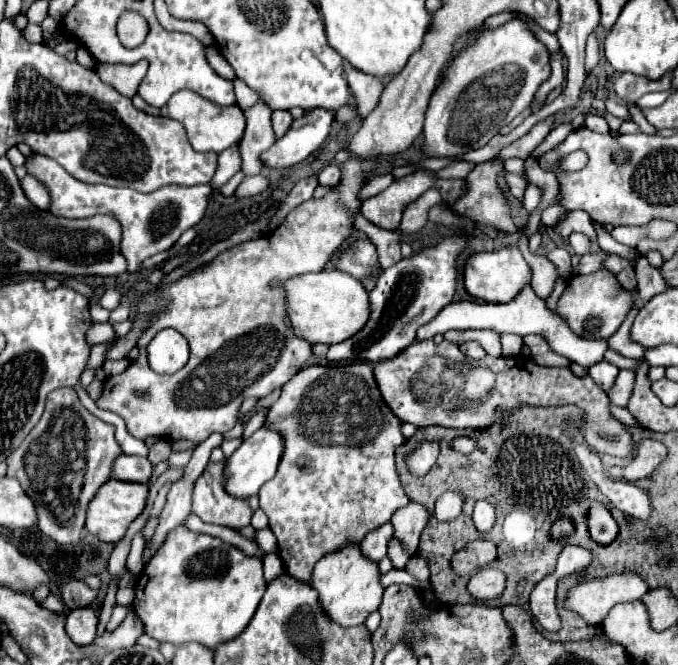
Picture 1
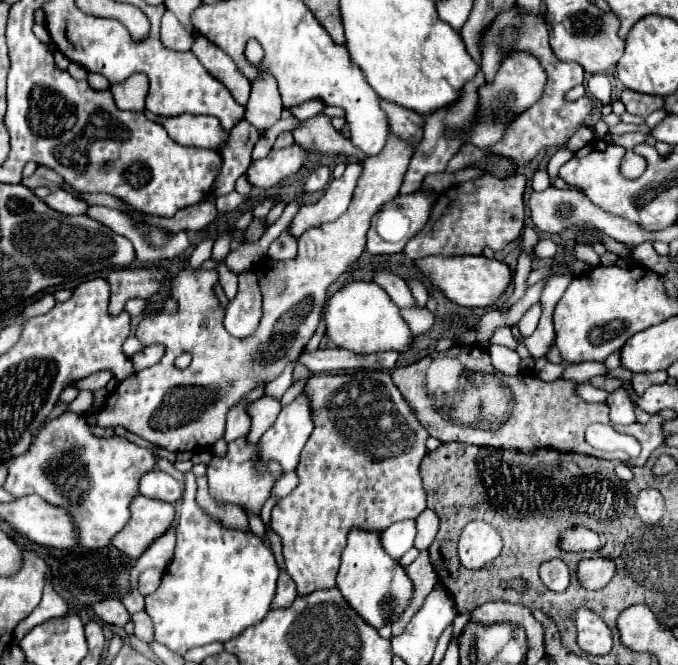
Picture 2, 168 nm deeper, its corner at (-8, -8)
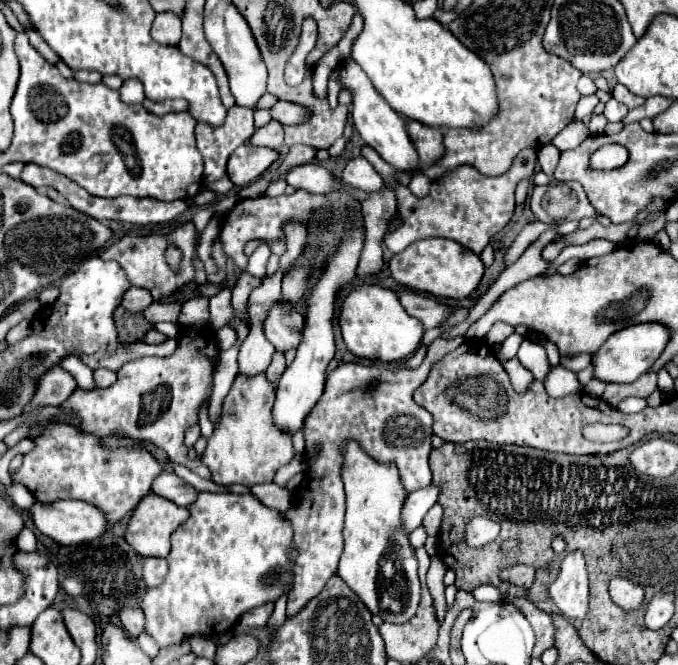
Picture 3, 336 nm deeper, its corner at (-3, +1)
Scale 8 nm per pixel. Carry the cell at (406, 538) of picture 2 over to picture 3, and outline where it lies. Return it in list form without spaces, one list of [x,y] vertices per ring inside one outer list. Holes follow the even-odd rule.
[[[430,484],[428,488],[416,490],[406,498],[404,510],[400,514],[400,524],[406,534],[410,534],[422,524],[422,518],[426,516],[426,512],[436,504],[436,496],[438,496],[438,488]]]

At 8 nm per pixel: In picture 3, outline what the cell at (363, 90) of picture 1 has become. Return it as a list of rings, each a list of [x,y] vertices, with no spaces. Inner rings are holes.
[[[406,122],[408,134],[416,146],[416,152],[420,156],[422,166],[430,166],[444,154],[442,146],[442,130],[436,130],[436,126],[420,126],[418,122]]]

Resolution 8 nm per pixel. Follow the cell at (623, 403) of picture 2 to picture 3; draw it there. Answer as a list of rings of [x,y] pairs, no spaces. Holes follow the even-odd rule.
[[[628,396],[628,398],[620,400],[620,404],[618,404],[616,408],[618,408],[620,412],[624,412],[624,414],[636,414],[636,412],[640,412],[640,410],[646,408],[646,400],[644,400],[644,398]]]

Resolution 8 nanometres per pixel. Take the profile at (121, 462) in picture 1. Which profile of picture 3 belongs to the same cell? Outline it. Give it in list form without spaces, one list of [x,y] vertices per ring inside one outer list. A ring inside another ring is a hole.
[[[160,472],[152,482],[152,492],[176,502],[178,506],[188,506],[196,500],[196,490],[174,472]]]

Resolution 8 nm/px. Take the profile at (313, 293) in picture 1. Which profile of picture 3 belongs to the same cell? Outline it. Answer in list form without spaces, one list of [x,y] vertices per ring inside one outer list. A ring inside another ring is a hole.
[[[356,284],[346,294],[338,314],[338,326],[348,350],[360,358],[380,358],[384,362],[400,360],[414,352],[422,340],[424,326],[406,314],[400,300],[390,288],[380,284]]]

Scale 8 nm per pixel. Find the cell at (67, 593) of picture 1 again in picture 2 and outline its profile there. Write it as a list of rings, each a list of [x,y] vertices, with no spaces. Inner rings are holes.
[[[109,597],[109,599],[93,605],[93,611],[103,623],[109,623],[115,627],[125,627],[127,623],[131,623],[129,611],[125,609],[125,605],[117,597]]]

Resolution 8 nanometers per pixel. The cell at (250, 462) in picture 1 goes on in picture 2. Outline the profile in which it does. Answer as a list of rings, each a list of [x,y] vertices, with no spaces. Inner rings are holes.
[[[301,393],[295,397],[293,403],[281,409],[273,427],[267,429],[261,437],[261,459],[257,463],[257,469],[265,469],[265,463],[273,459],[281,463],[283,471],[293,471],[313,427],[311,403],[305,393]]]

